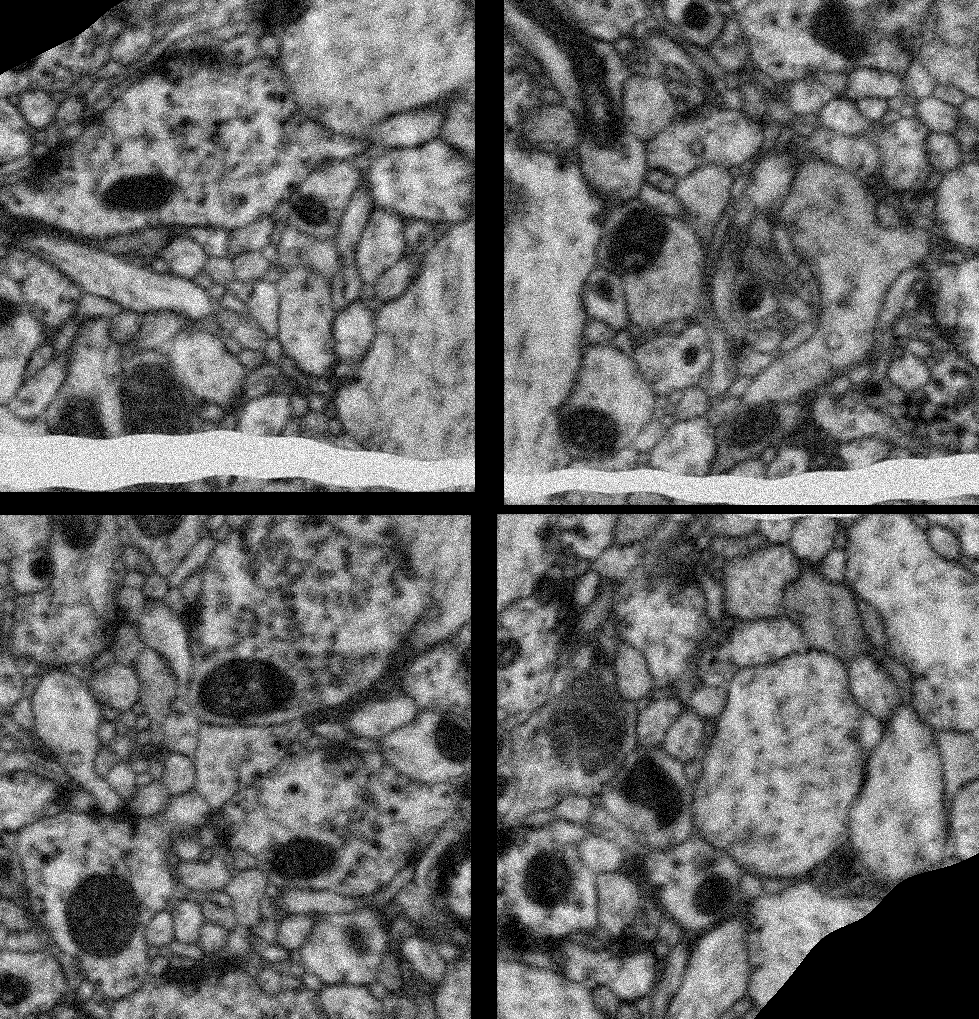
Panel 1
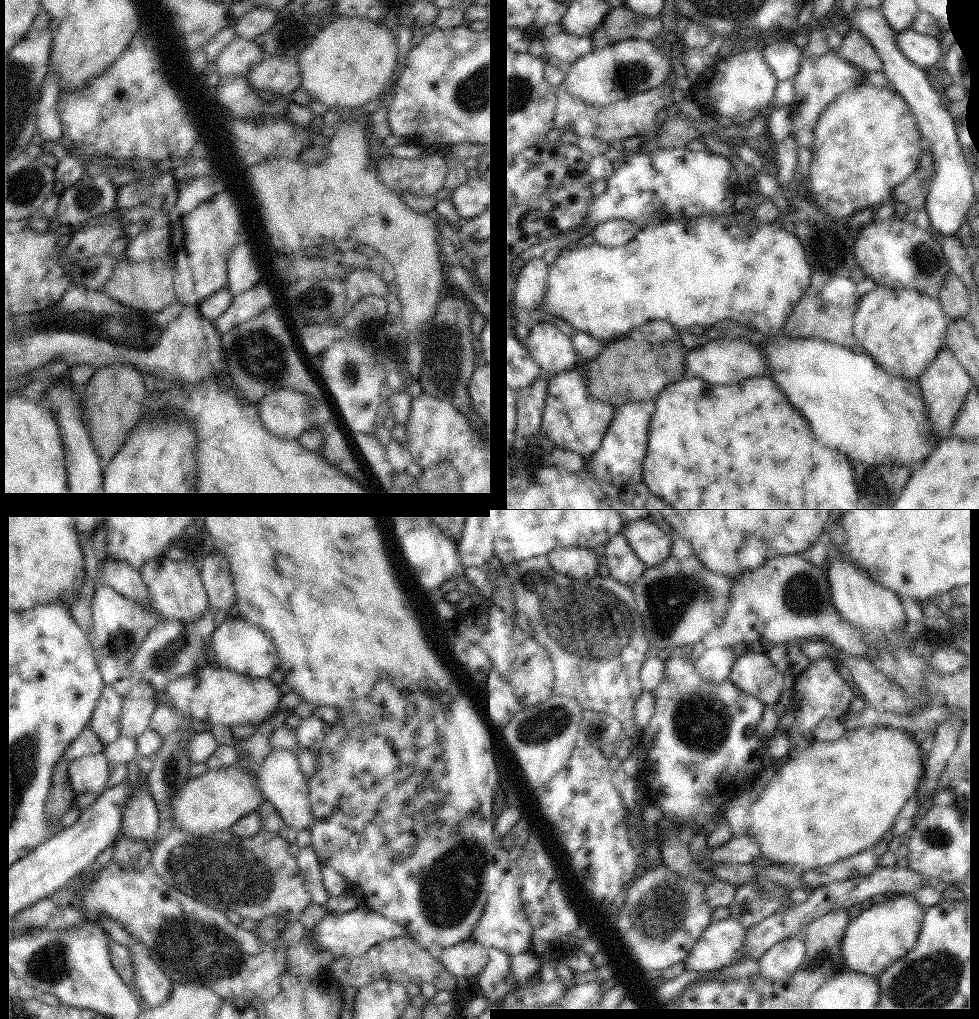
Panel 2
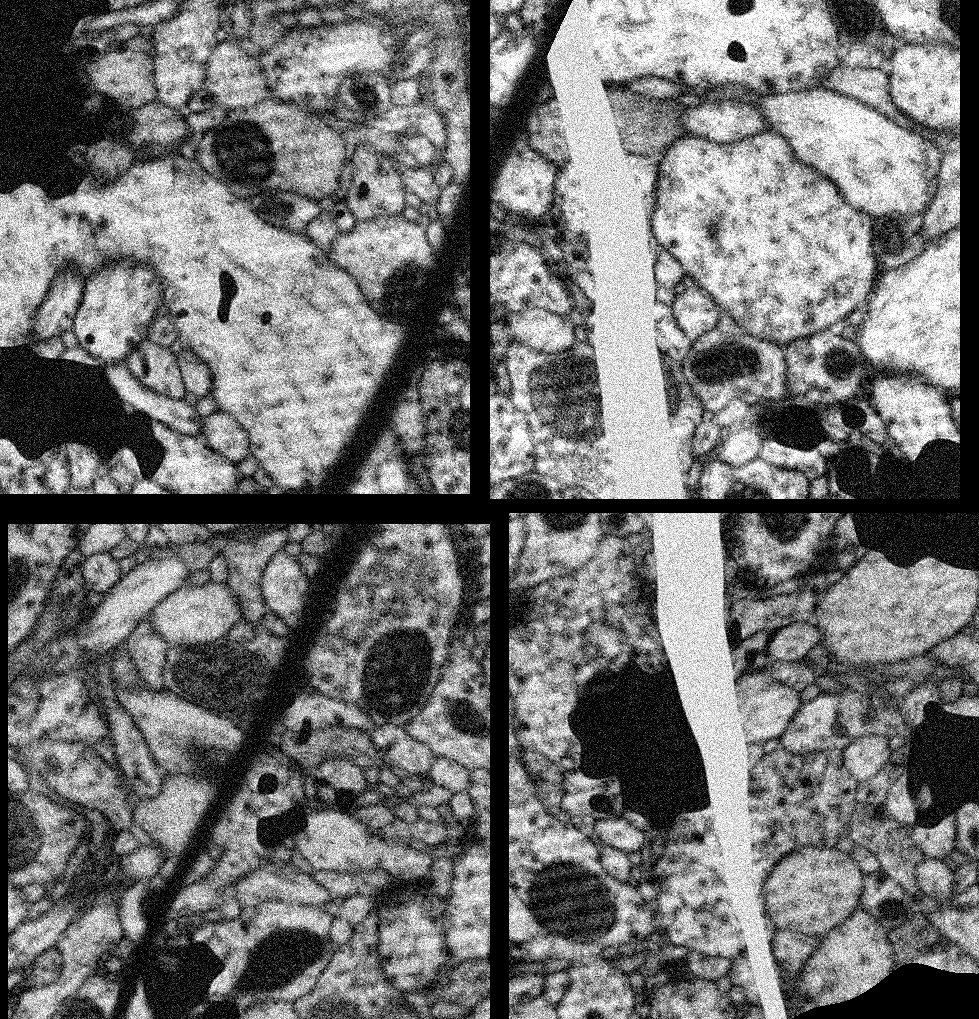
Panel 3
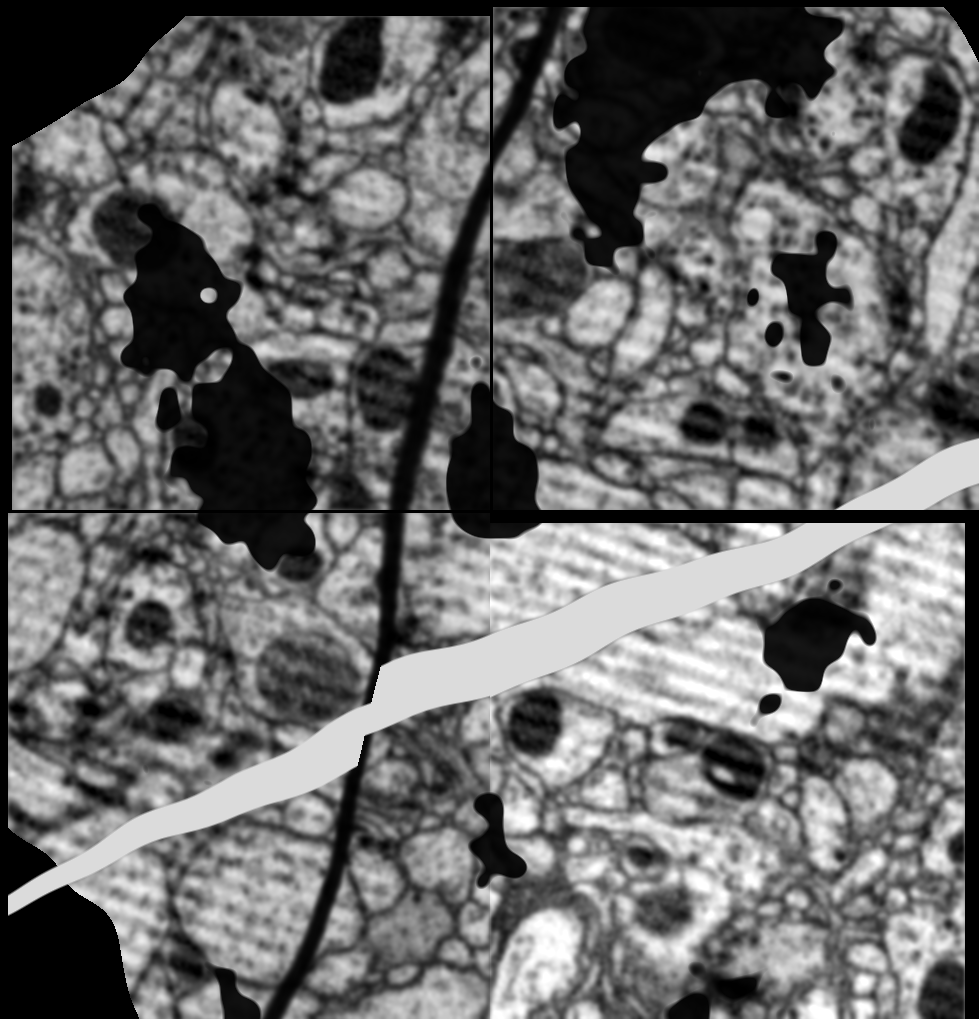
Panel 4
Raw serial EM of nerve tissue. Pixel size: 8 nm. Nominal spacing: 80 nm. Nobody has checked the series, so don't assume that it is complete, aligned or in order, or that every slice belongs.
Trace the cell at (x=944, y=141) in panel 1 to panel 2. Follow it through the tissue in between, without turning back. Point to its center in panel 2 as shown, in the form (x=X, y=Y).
(x=278, y=75)

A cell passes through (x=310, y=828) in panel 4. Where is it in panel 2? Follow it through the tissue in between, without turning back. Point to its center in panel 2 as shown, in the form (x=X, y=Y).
(x=650, y=544)

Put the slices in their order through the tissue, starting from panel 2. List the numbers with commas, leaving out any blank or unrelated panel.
2, 1, 3, 4

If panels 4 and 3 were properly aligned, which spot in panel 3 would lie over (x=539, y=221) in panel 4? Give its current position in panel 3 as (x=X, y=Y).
(x=194, y=727)

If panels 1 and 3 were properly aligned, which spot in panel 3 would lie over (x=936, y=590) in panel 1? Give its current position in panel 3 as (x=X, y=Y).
(x=660, y=12)

